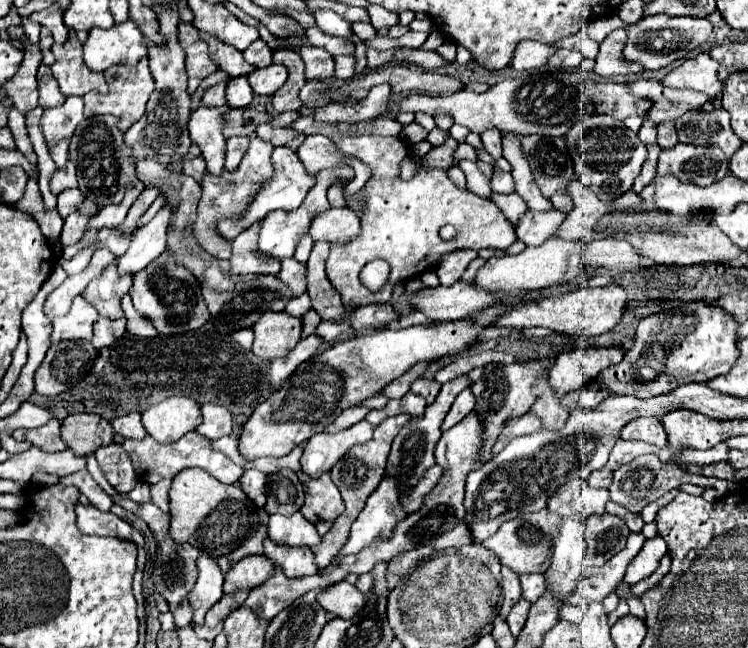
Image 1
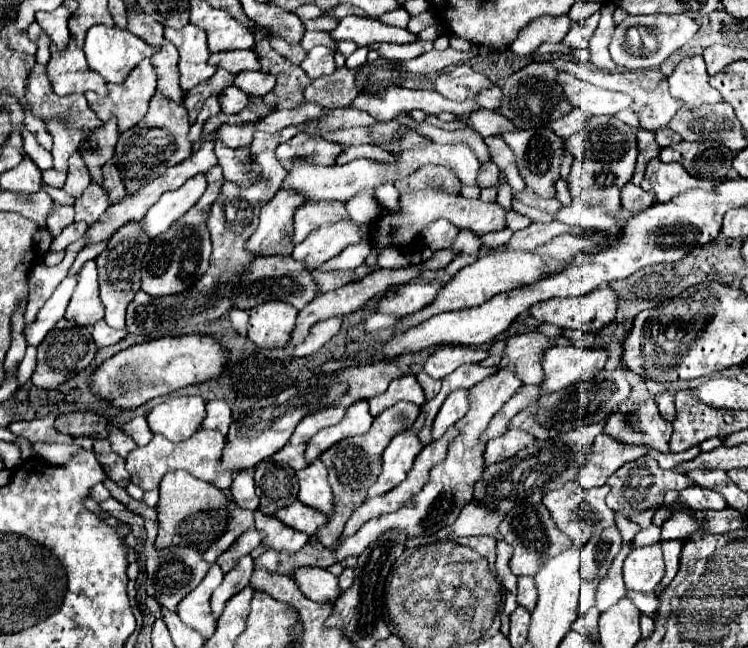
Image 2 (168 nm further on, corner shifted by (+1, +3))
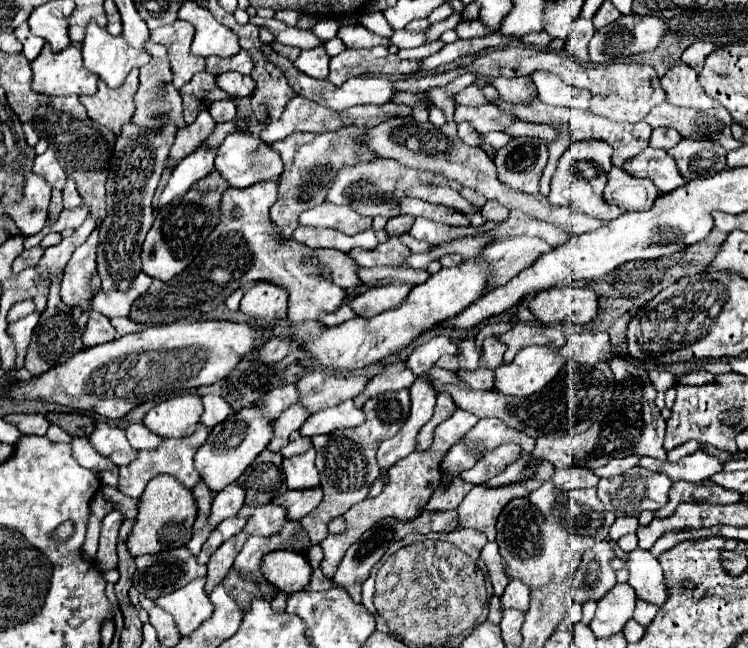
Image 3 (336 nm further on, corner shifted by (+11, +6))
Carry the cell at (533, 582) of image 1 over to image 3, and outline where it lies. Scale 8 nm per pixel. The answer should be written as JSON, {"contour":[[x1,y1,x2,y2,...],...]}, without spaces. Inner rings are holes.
{"contour":[[510,580,510,584,506,586,500,602,502,602,504,610,506,608,516,608,516,610,526,612,528,604,530,604,530,588,520,580]]}

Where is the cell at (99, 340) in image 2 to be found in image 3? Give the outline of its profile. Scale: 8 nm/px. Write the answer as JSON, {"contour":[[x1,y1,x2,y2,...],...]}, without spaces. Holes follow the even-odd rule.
{"contour":[[102,316,100,320,88,320,88,326,82,334,82,342,84,346,96,346,96,344,110,342,114,336,116,336,116,330,112,328,110,320]]}

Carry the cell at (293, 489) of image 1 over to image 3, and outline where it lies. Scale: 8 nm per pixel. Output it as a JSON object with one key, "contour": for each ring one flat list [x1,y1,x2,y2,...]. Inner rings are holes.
{"contour":[[262,450,238,478,238,484,246,490,246,504,262,506,272,502,288,490,282,474,282,454]]}

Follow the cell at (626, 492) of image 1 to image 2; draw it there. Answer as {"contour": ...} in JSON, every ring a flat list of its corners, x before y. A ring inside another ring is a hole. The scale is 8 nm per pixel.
{"contour":[[642,457,642,459,634,461,634,463,622,465,622,467,608,479,608,485,610,485,610,493,608,493,608,497,606,497,606,505,608,505,610,509,620,511,620,513,624,513,626,517,630,517,630,515,634,515,634,513,640,513,640,511,646,511,646,509,658,505,658,503,662,501,662,497,664,497,666,491,670,491,670,489,682,491,682,489,686,489,686,487,694,487,696,483,694,483,690,477,686,477,686,475,674,471,674,469,662,469,652,457]]}

